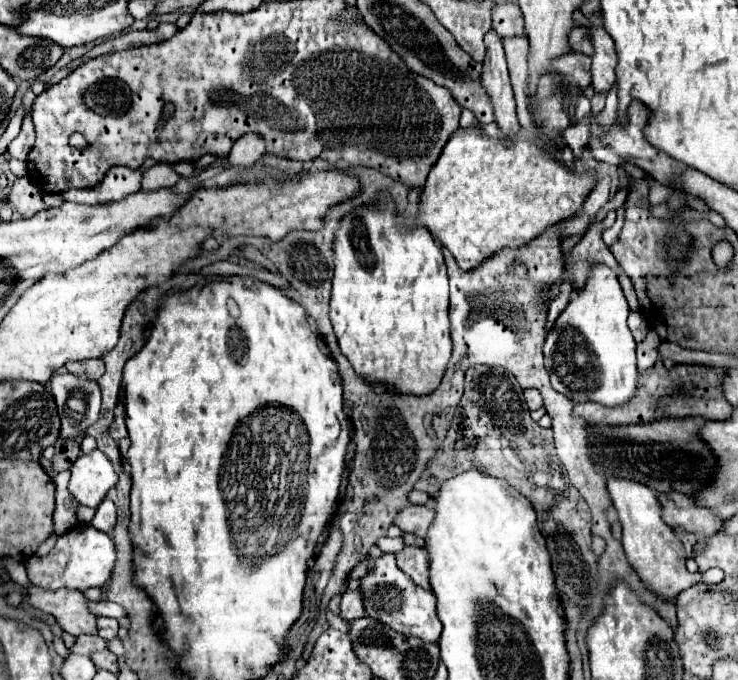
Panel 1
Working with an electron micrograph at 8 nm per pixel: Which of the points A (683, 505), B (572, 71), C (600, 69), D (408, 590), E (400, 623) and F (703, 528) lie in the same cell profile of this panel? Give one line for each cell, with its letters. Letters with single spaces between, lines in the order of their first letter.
A F
B
C
D E

